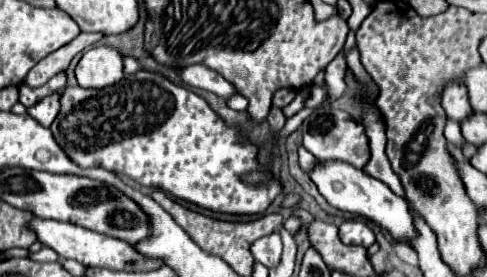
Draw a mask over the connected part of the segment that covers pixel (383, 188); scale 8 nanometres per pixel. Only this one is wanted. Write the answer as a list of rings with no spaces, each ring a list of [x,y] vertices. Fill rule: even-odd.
[[[318,160],[314,164],[314,168],[308,170],[308,176],[330,206],[334,206],[342,212],[352,212],[352,214],[372,218],[376,224],[384,226],[392,234],[394,242],[404,244],[408,238],[416,236],[416,230],[412,224],[412,214],[408,210],[408,202],[404,198],[396,196],[384,182],[378,182],[376,178],[354,168],[352,164],[340,162],[340,160],[328,160],[328,162]],[[336,184],[340,184],[340,188],[336,188]]]

